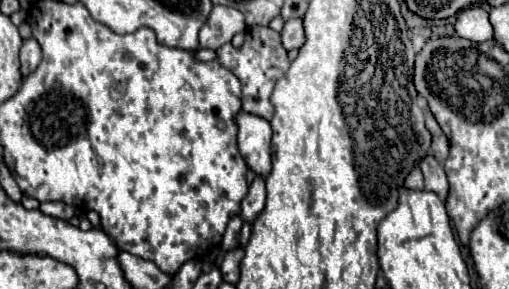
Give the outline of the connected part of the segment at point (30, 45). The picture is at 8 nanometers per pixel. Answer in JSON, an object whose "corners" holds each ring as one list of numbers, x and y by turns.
{"corners":[[26,39,22,43,22,49,20,49,20,63,22,63,22,75,26,77,28,73,32,73,38,63,42,59,42,53,40,53,40,45,36,39]]}

